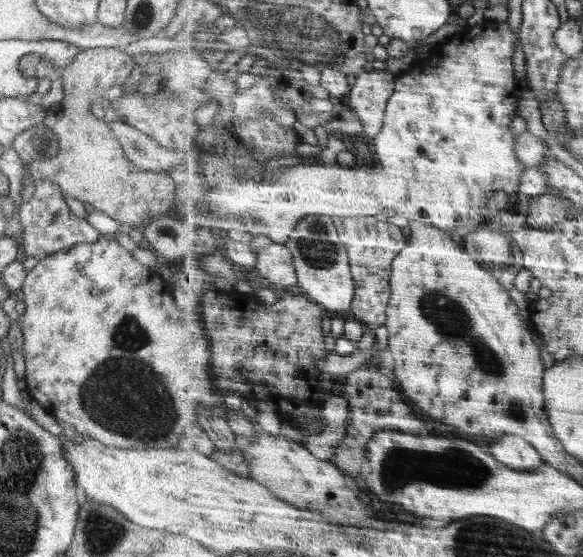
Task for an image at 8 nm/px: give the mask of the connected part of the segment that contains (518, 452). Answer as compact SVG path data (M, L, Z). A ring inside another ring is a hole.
M504 433L489 448L490 453L507 466L516 470L532 471L541 468L546 460L529 440L518 434Z

